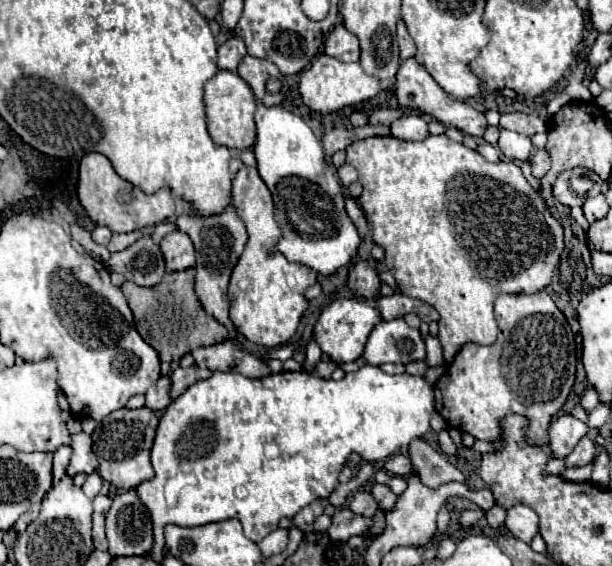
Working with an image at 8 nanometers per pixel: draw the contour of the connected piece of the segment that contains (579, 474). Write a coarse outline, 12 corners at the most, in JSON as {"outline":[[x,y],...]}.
{"outline":[[593,462],[575,470],[563,470],[561,476],[569,482],[587,482]]}

